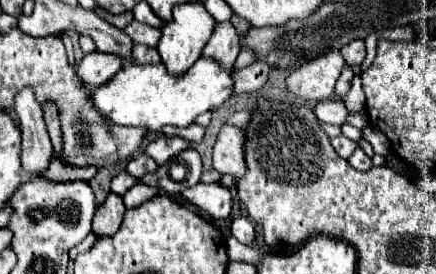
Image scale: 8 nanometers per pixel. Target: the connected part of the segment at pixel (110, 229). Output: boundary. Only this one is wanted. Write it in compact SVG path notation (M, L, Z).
M110 192L108 198L106 198L106 202L104 202L102 206L98 206L98 210L96 210L96 214L94 214L92 232L94 232L98 238L116 234L116 230L118 230L120 224L122 224L124 212L126 212L126 208L124 208L124 204L122 204L122 198Z

